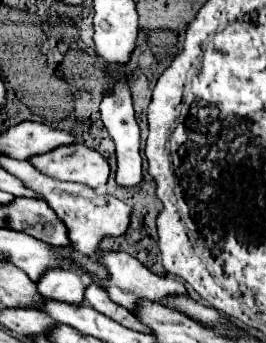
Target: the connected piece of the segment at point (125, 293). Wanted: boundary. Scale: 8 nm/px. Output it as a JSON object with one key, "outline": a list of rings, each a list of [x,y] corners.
{"outline":[[[106,252],[106,254],[102,254],[100,264],[106,266],[106,270],[110,272],[110,278],[104,280],[102,286],[108,290],[110,298],[112,298],[116,304],[124,306],[124,308],[130,310],[130,312],[136,312],[136,310],[138,310],[138,304],[140,304],[142,300],[148,300],[148,302],[154,302],[154,304],[164,304],[170,296],[186,296],[186,294],[188,294],[182,282],[178,282],[178,280],[174,280],[174,278],[170,278],[170,276],[160,278],[160,276],[152,274],[146,266],[142,266],[142,264],[140,264],[134,256],[130,256],[130,254],[124,254],[124,252]]]}

